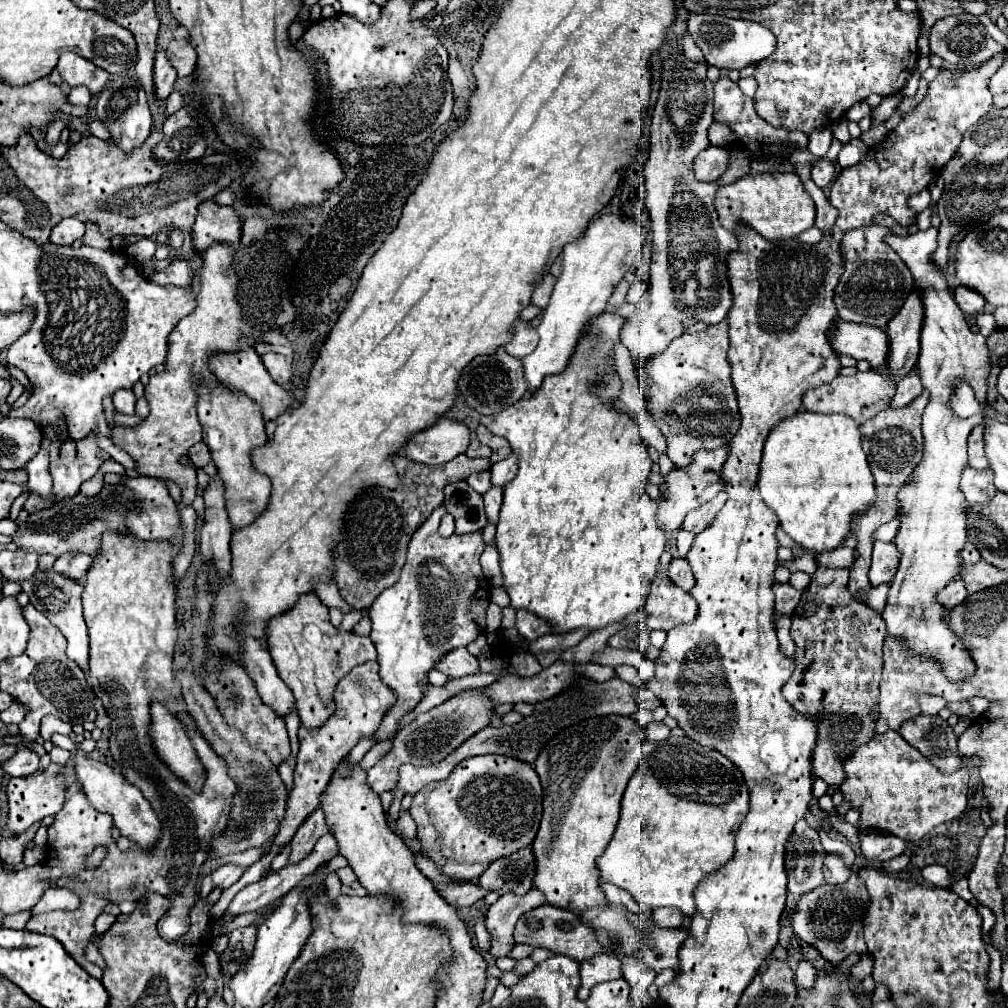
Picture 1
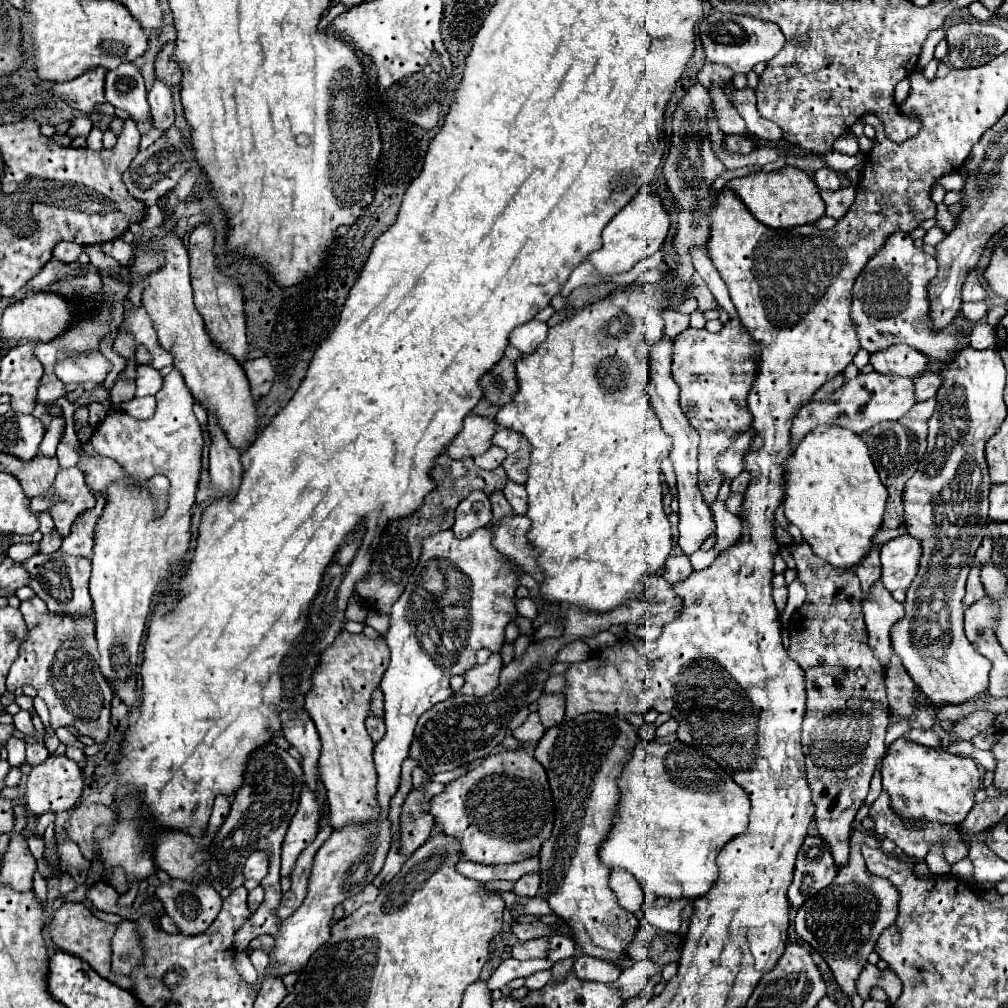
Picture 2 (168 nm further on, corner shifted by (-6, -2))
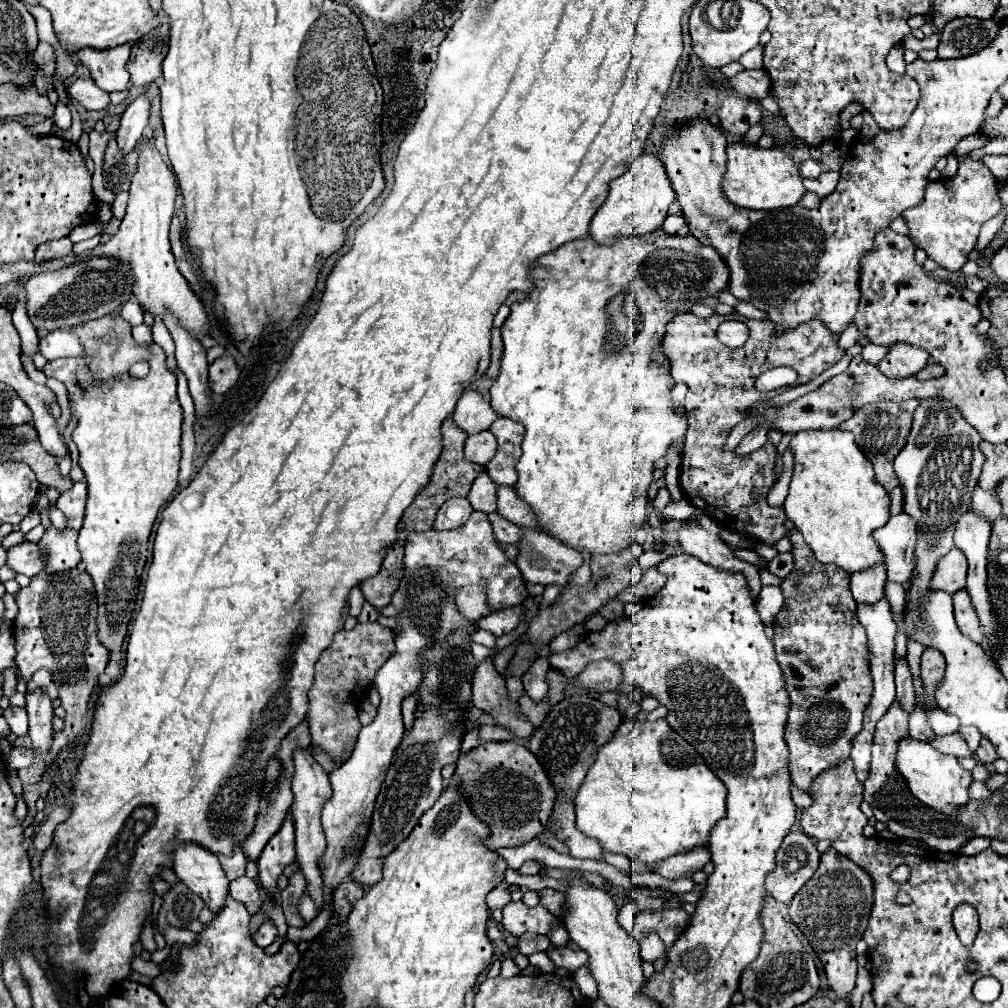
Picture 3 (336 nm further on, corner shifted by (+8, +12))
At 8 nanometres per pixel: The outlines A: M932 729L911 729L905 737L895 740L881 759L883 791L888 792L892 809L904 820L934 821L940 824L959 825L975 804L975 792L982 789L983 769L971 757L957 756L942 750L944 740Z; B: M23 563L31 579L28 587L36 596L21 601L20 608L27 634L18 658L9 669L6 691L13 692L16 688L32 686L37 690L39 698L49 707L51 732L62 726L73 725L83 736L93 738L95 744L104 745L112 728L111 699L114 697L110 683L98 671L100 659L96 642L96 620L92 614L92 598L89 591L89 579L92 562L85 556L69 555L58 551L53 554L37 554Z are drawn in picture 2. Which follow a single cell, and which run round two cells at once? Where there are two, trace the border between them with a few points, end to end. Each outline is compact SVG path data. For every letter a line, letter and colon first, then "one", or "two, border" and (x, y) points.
A: two, border (905, 736), (919, 744), (940, 747)
B: two, border (36, 596), (52, 612), (62, 612), (65, 615), (91, 615)

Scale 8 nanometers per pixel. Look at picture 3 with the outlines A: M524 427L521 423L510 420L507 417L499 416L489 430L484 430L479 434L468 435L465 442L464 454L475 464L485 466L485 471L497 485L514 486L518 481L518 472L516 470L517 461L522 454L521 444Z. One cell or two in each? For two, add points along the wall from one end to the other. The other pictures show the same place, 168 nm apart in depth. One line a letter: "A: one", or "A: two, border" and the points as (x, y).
A: two, border (488, 430), (492, 433), (497, 445), (494, 454), (484, 465)

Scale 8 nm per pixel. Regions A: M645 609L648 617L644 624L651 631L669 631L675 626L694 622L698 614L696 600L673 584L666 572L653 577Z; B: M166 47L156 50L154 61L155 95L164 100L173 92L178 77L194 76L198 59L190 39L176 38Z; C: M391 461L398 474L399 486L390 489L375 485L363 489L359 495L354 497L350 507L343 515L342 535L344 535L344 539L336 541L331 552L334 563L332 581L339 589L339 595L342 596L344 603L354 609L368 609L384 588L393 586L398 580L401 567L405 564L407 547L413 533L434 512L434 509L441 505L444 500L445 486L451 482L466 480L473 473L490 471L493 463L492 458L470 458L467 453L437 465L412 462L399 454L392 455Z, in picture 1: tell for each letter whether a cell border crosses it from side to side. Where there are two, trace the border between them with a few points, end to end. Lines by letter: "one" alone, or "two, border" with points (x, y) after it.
A: one
B: two, border (166, 48), (165, 53), (178, 76)
C: one

